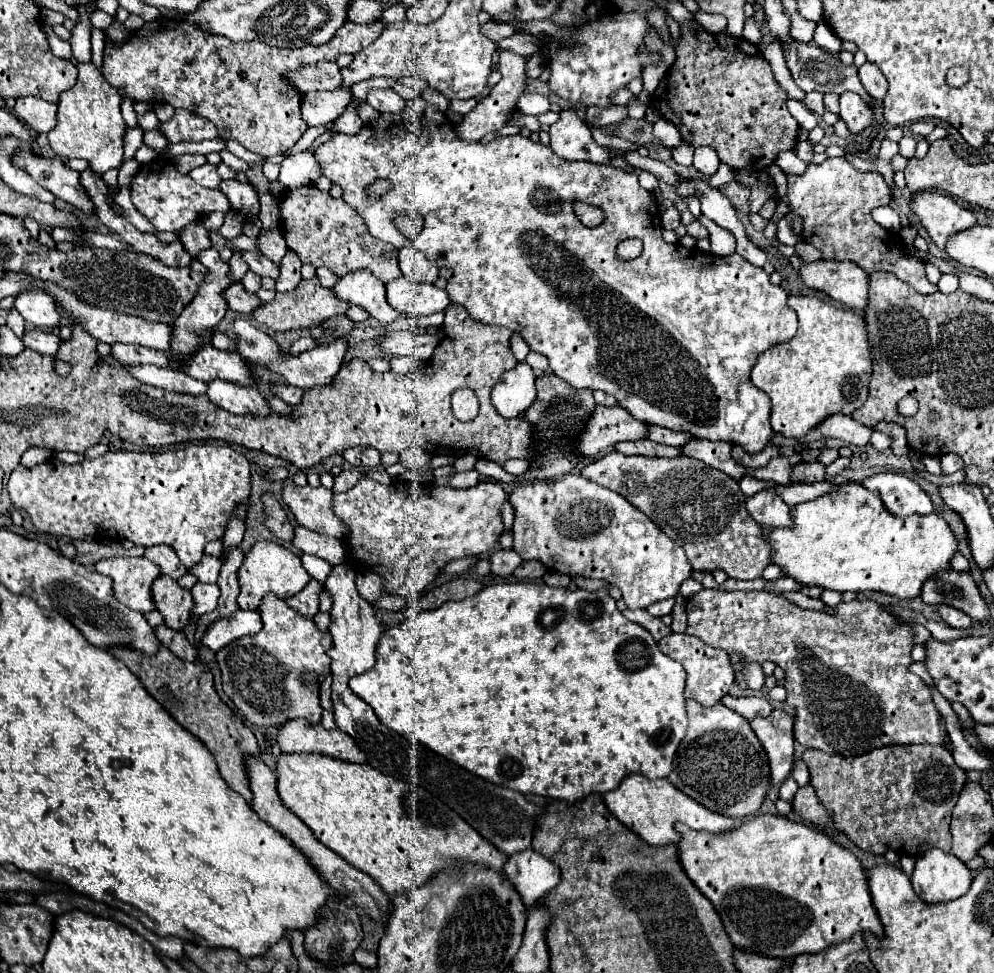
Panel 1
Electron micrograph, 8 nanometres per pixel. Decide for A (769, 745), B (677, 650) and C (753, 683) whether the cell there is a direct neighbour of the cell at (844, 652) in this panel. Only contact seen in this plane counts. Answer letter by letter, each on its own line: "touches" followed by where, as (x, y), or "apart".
A: touches (793, 727)
B: touches (715, 647)
C: touches (742, 671)

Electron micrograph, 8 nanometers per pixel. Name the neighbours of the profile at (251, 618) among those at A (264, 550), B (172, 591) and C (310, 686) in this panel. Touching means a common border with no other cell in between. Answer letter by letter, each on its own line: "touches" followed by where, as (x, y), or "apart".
A: touches (247, 609)
B: apart
C: touches (244, 635)

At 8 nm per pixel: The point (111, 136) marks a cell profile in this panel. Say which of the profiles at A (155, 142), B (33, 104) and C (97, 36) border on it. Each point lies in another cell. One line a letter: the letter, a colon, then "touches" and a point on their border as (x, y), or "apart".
A: apart
B: touches (56, 120)
C: touches (95, 65)

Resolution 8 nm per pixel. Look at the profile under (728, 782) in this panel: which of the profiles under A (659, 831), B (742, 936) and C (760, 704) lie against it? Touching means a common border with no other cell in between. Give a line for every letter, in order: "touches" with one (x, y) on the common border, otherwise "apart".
A: touches (699, 802)
B: touches (748, 816)
C: touches (734, 711)

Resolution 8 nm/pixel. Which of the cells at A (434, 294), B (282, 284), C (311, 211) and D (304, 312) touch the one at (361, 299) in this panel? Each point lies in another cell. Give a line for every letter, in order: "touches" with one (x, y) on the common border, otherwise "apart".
A: touches (386, 299)
B: apart
C: touches (366, 272)
D: touches (338, 297)

